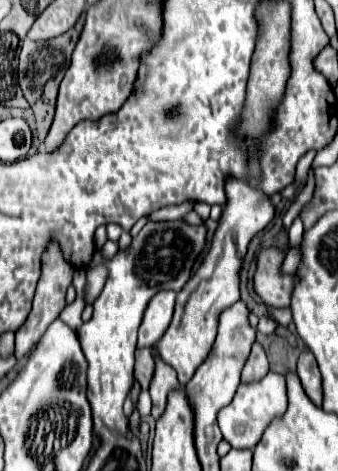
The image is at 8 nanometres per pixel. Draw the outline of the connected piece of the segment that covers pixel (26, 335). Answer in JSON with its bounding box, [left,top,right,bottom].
[16,244,72,358]

